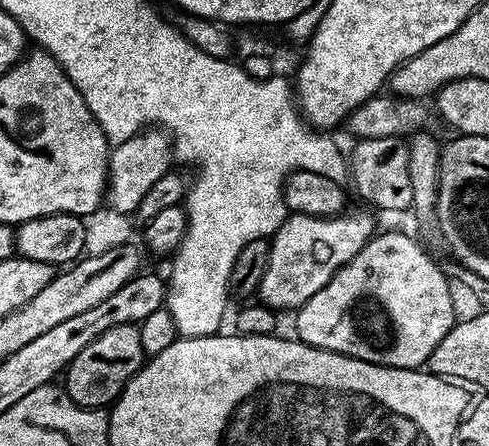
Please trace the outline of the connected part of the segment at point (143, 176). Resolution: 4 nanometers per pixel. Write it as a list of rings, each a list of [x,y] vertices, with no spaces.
[[[148,128],[118,143],[107,159],[106,205],[116,214],[134,215],[145,192],[149,192],[149,188],[153,188],[153,184],[157,184],[172,166],[173,142],[162,129]]]

